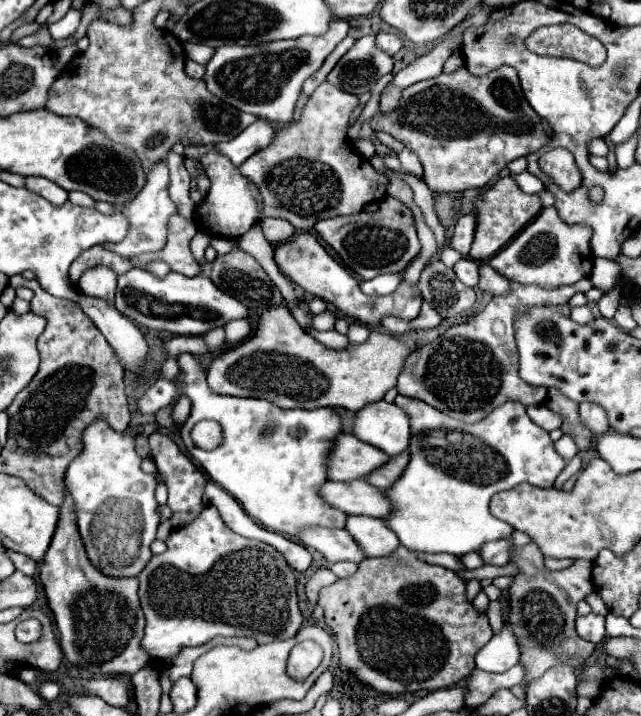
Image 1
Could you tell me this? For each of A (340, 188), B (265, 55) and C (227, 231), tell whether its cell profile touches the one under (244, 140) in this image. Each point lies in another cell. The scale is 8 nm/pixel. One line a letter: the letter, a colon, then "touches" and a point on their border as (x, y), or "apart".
A: touches (260, 149)
B: touches (266, 120)
C: touches (225, 155)

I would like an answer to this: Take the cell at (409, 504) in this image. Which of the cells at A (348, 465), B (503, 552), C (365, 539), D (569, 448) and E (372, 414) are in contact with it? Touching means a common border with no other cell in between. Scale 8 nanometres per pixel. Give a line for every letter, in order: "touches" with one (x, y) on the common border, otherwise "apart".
A: apart
B: touches (493, 540)
C: touches (393, 532)
D: touches (559, 453)
E: touches (409, 422)

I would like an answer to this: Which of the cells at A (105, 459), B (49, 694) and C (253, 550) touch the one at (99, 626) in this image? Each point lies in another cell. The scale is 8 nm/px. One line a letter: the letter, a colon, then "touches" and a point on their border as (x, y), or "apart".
A: touches (85, 547)
B: apart
C: touches (144, 619)

